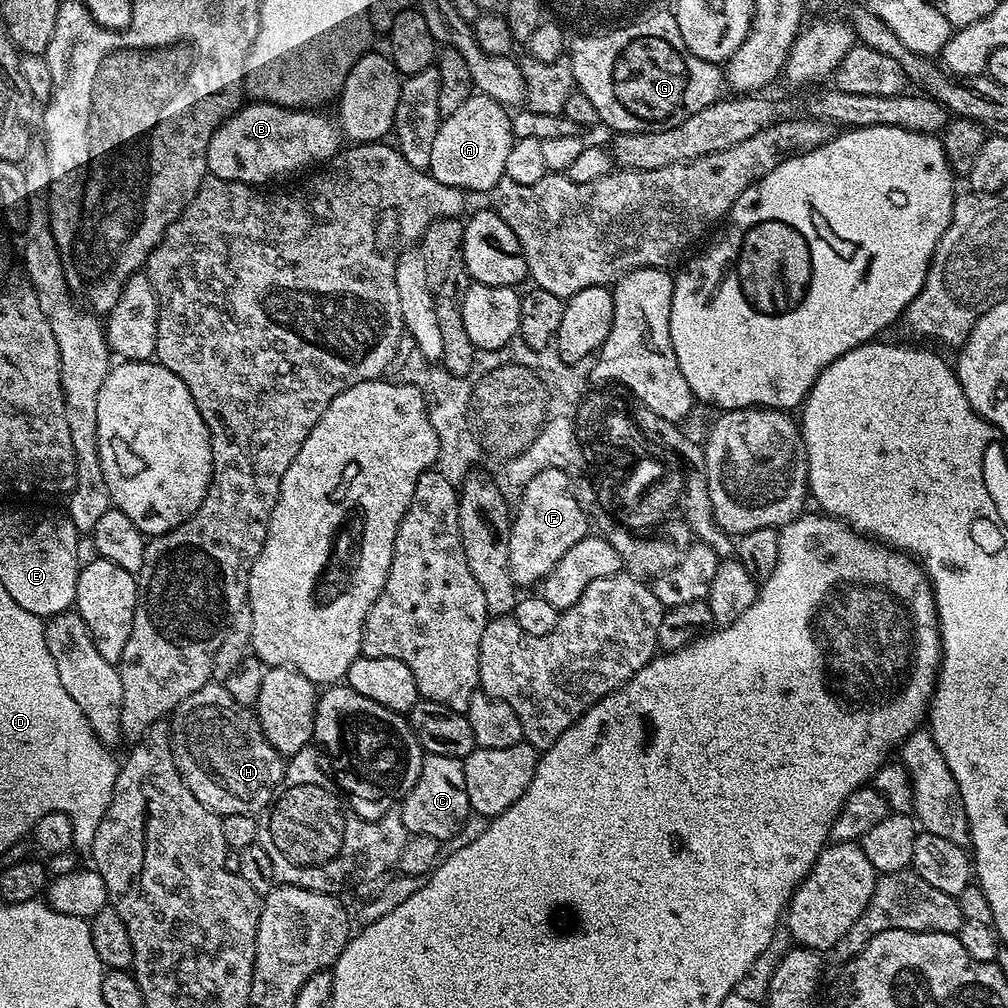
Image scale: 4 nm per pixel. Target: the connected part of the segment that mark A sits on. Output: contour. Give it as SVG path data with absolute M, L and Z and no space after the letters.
M474 92L454 114L443 117L433 141L428 173L436 181L446 186L454 186L465 192L474 190L484 192L484 194L489 193L494 185L505 177L506 159L514 140L509 109L488 95Z

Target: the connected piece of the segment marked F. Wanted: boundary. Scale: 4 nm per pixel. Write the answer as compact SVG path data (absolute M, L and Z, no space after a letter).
M547 468L520 491L510 530L510 570L518 586L539 585L562 562L562 556L583 536L589 535L590 521L572 492L570 478L560 468Z

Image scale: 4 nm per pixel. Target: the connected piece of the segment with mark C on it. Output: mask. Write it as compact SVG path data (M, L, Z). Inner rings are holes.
M442 754L425 755L418 782L414 782L402 801L400 817L408 833L413 836L429 836L438 841L449 840L451 836L458 834L458 830L470 816L463 764L463 760Z

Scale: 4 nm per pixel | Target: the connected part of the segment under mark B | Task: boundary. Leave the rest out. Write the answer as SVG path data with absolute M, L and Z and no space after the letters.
M245 103L210 138L209 173L217 180L264 186L275 176L288 176L303 168L323 165L340 151L342 141L335 122L316 111L320 110L308 106L283 108L280 104Z

